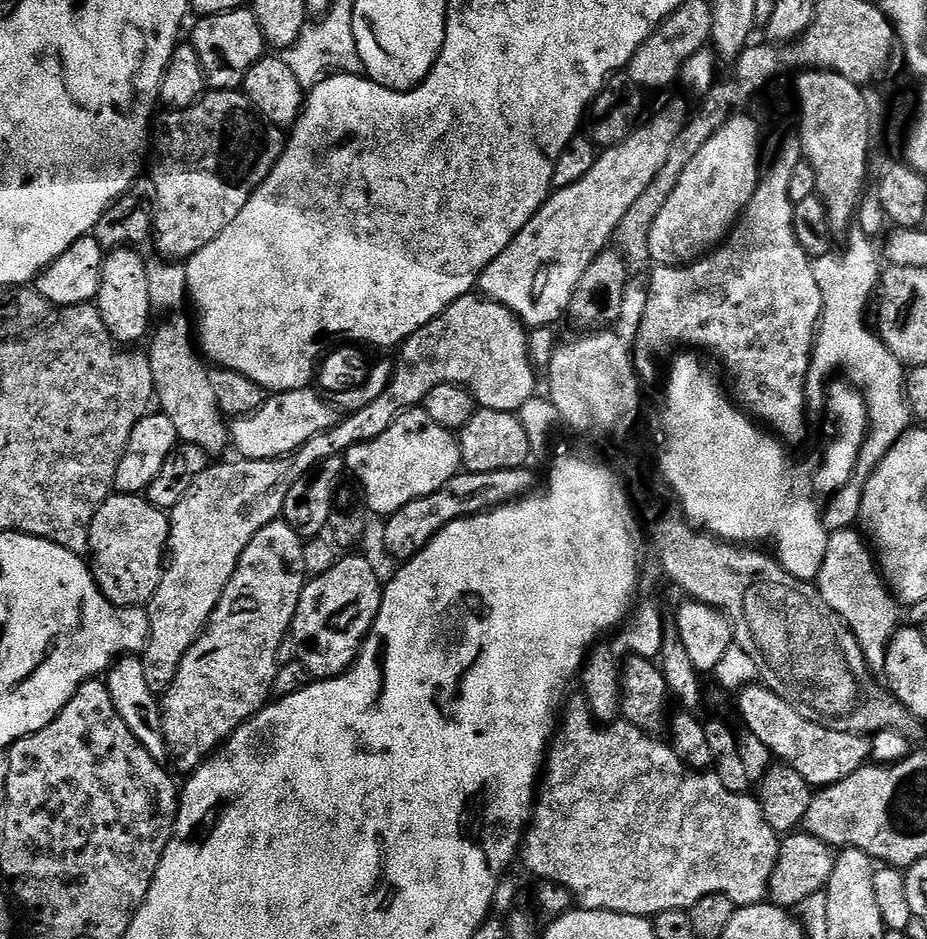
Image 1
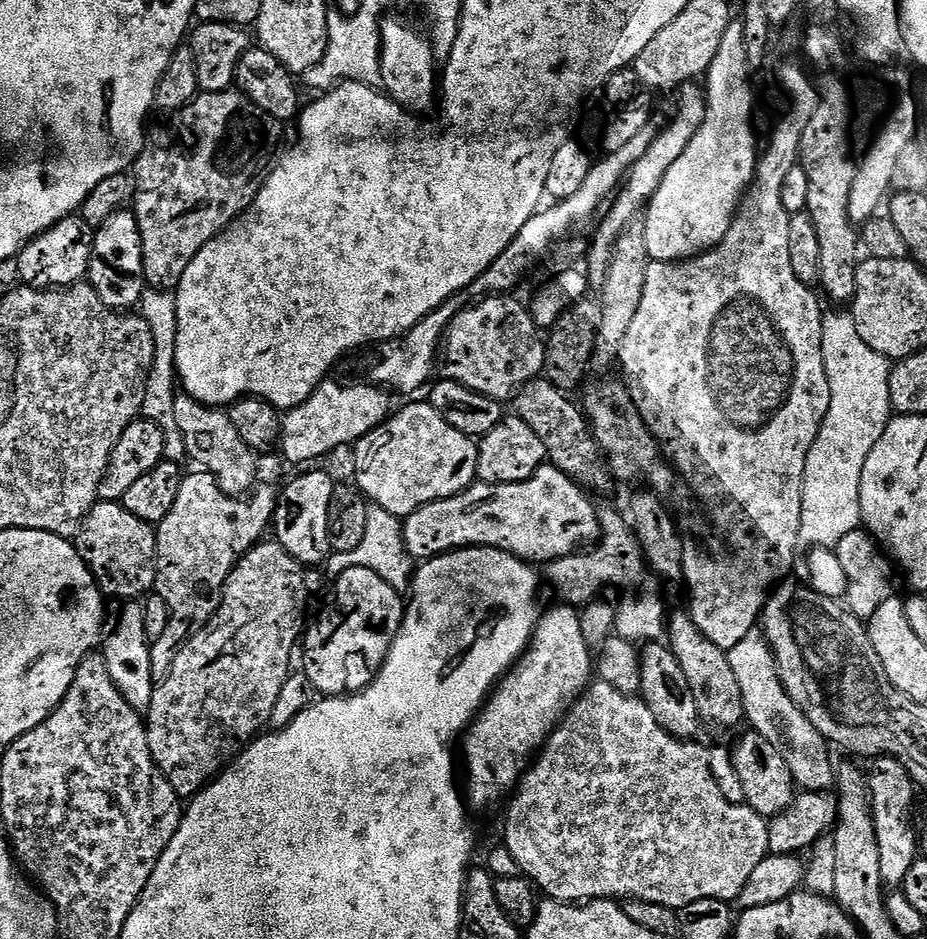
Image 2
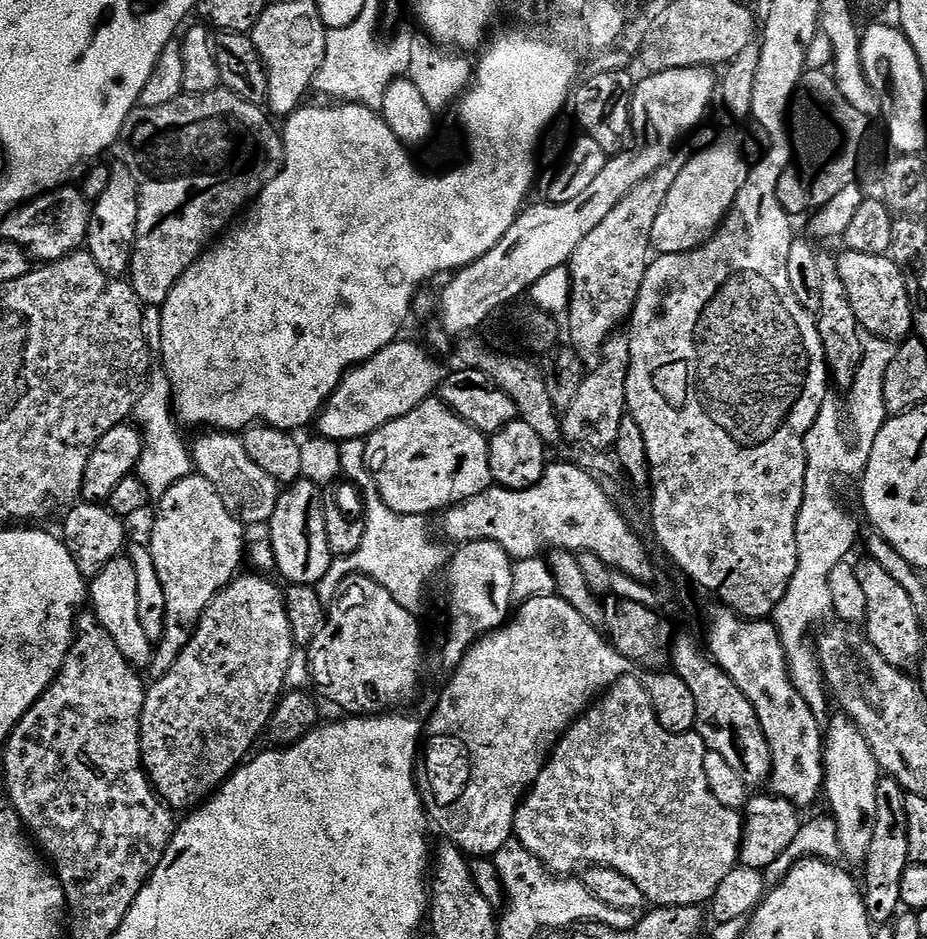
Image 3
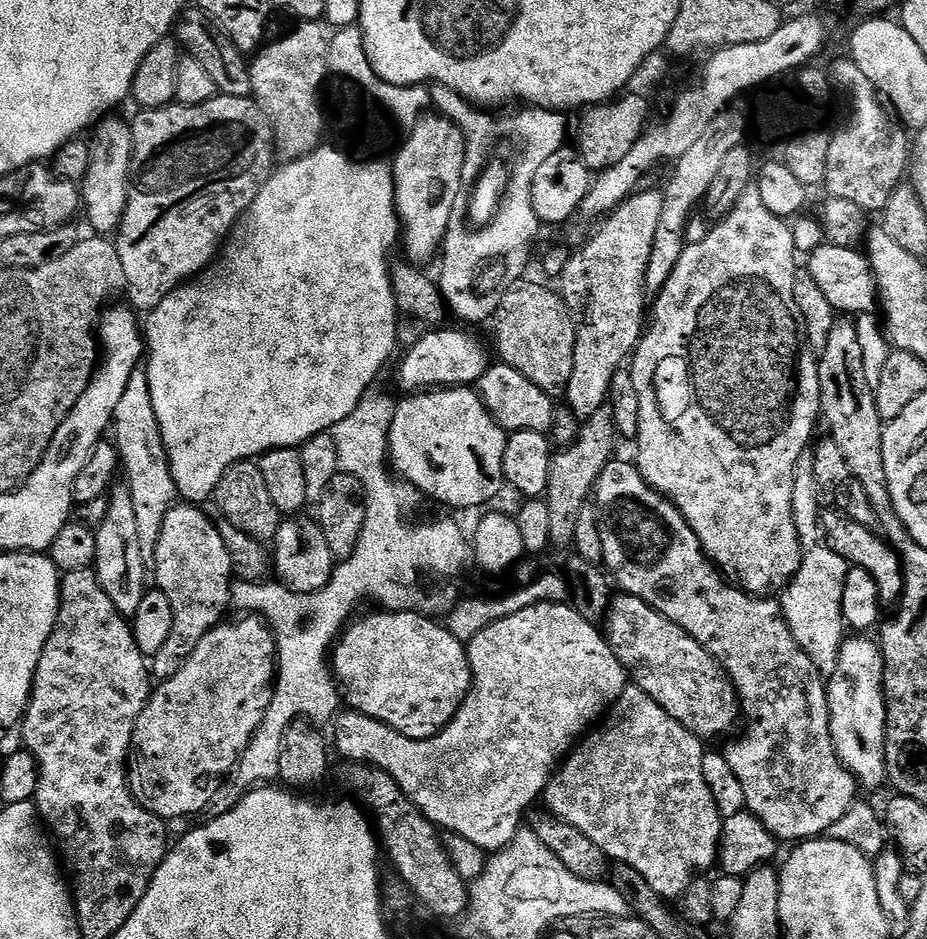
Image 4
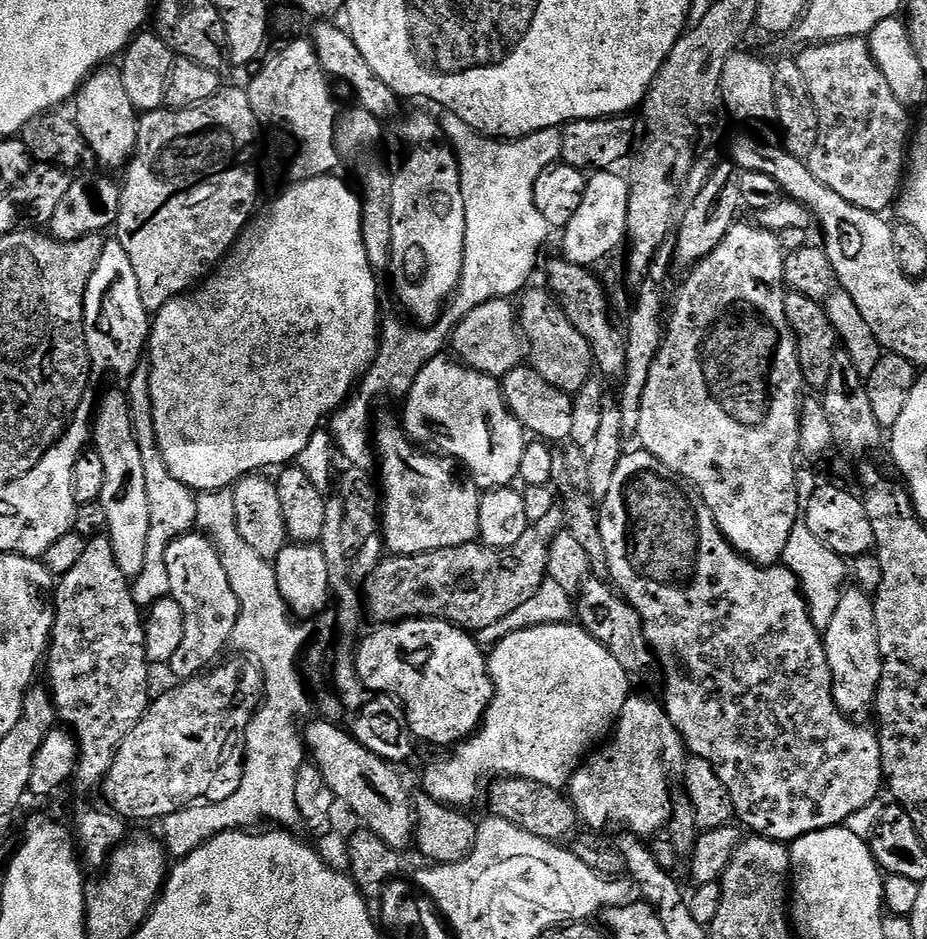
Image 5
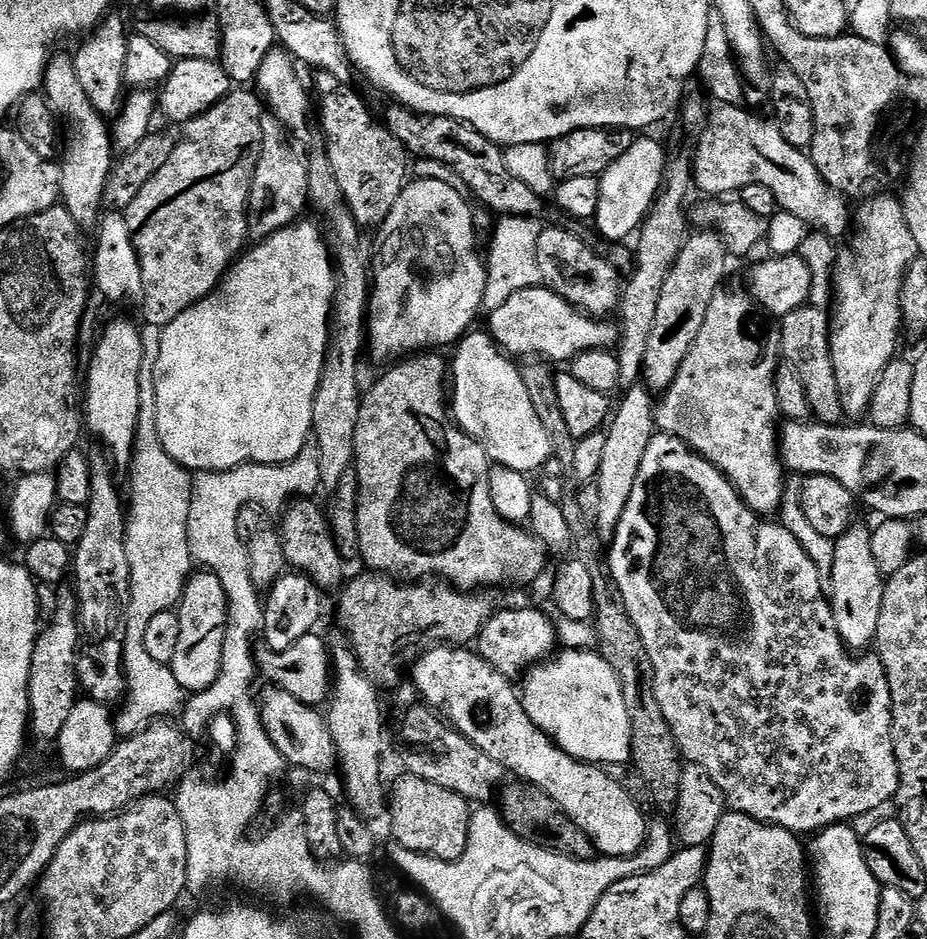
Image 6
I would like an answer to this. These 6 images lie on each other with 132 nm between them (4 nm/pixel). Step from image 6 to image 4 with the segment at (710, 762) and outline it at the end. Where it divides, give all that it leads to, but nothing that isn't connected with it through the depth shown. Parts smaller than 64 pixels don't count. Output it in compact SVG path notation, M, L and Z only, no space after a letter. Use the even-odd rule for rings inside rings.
M614 458L604 467L602 474L596 480L594 489L594 503L599 508L602 547L605 551L603 567L611 573L617 585L620 583L624 587L621 589L627 595L642 598L642 602L646 602L651 608L658 610L658 614L662 614L666 618L670 618L670 622L682 626L682 630L686 630L686 634L690 634L690 638L697 640L723 666L732 685L736 687L736 696L740 699L744 733L729 748L725 747L723 753L726 762L730 762L730 770L734 770L738 782L742 782L742 791L746 794L745 809L754 813L766 828L776 835L777 841L803 842L823 837L858 800L858 795L856 795L856 792L858 793L858 781L851 770L840 761L832 745L832 735L828 725L828 690L825 677L820 675L820 671L816 669L814 662L810 662L806 650L802 650L802 646L798 646L798 642L794 642L794 638L790 634L790 626L786 622L783 610L780 609L779 599L751 596L743 588L729 582L725 573L717 568L709 560L708 555L704 553L704 548L698 542L698 534L694 534L690 522L686 522L686 518L677 510L676 505L668 501L661 492L655 492L649 486L646 478L642 478L640 469L636 467L635 463L628 461L627 464L626 461L620 459Z

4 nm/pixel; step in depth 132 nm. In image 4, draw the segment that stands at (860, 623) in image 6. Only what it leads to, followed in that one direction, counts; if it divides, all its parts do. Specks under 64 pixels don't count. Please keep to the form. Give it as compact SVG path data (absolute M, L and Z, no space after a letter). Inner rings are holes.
M852 634L845 639L838 654L838 666L834 666L834 674L827 677L828 690L828 725L832 735L832 745L838 758L853 776L856 777L859 787L885 787L888 779L886 770L886 722L888 711L884 701L884 655L879 643L864 634Z

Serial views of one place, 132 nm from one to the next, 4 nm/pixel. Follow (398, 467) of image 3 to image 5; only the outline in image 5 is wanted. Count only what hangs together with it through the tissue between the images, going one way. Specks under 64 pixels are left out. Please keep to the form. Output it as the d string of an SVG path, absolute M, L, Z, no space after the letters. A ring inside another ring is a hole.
M441 354L435 356L426 366L422 366L422 374L414 378L412 388L408 391L402 415L402 427L408 433L408 439L433 453L451 458L457 465L464 464L473 484L481 490L506 488L520 475L522 454L526 443L526 433L518 418L504 401L504 389L501 381L495 376L487 376L475 372L472 368Z

